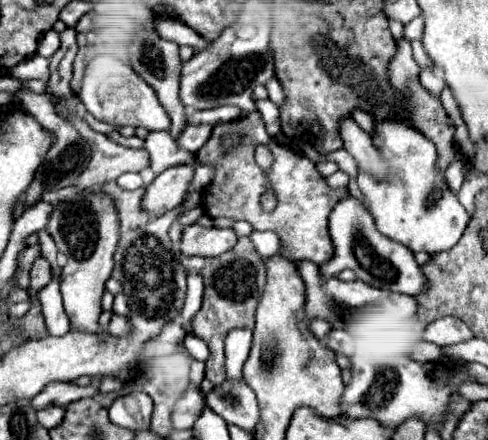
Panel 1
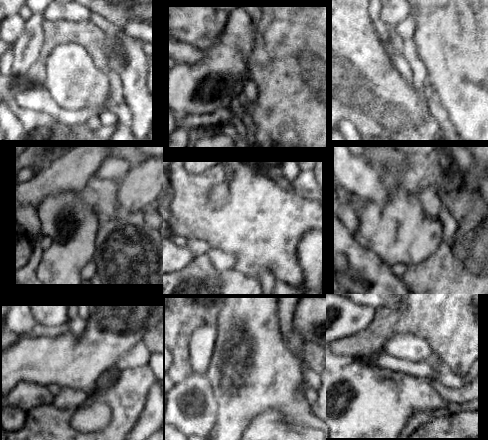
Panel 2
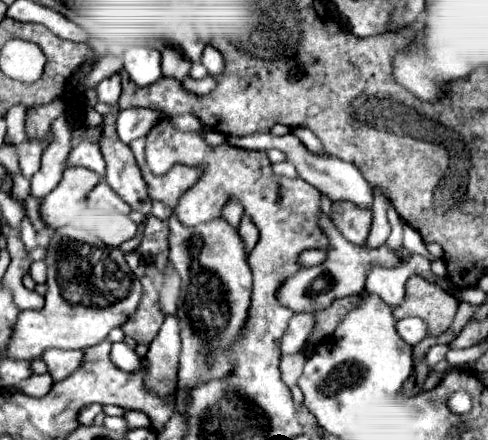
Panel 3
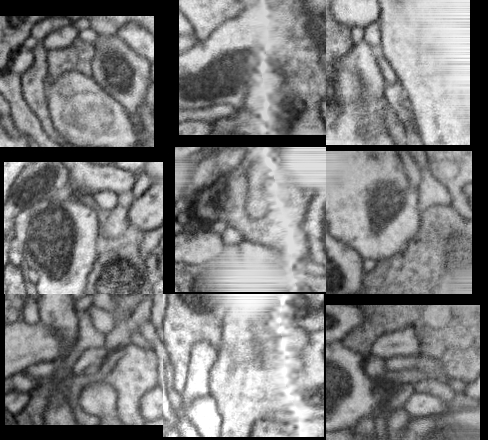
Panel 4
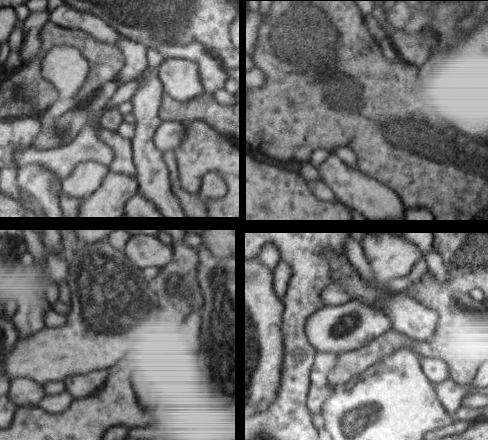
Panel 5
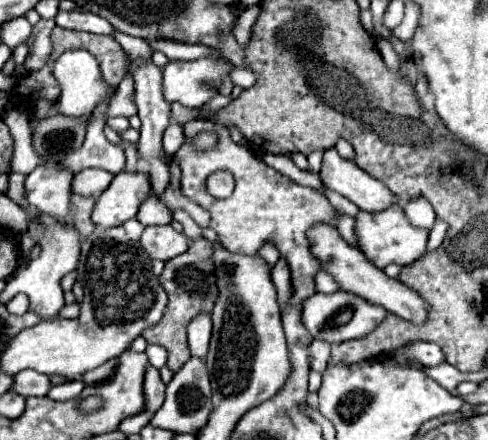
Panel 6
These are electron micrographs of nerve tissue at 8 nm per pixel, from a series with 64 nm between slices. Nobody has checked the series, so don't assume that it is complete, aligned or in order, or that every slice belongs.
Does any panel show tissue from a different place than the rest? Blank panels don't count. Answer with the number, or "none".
none

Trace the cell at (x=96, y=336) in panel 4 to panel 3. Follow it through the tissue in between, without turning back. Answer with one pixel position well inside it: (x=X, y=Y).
(x=11, y=372)

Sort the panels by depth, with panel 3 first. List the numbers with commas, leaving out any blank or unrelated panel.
3, 5, 6, 2, 1, 4

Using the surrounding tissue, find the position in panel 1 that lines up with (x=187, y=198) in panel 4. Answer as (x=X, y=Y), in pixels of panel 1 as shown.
(x=203, y=191)

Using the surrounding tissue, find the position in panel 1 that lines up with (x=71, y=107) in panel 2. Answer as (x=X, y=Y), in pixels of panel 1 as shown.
(x=108, y=119)

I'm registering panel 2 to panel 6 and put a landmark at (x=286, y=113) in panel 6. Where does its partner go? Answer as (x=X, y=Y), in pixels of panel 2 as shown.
(x=292, y=119)

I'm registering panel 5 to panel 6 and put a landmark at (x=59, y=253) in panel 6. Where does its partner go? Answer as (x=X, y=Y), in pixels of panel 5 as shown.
(x=49, y=262)

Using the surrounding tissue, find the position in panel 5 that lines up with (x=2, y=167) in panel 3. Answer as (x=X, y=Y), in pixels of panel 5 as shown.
(x=35, y=172)

